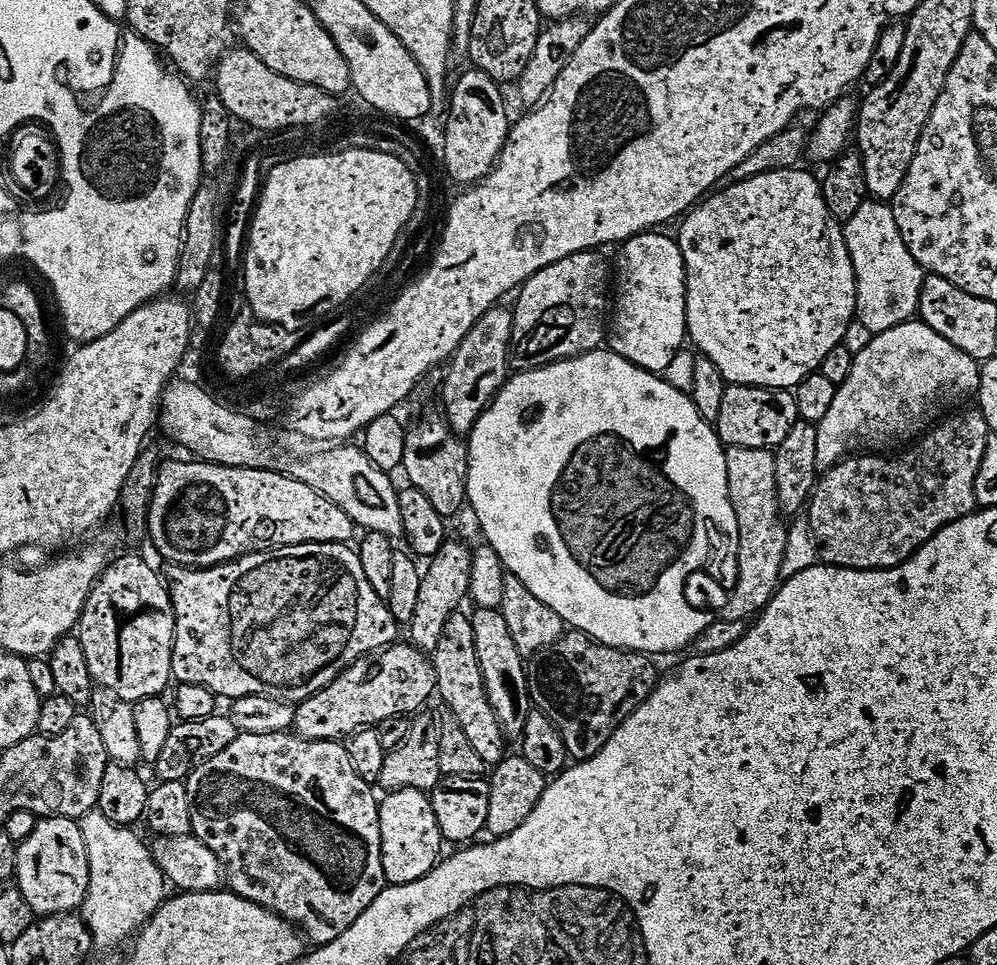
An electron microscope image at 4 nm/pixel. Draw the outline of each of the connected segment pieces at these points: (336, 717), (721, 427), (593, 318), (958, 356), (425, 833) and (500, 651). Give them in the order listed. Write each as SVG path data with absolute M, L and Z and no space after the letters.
M411 643L396 644L393 648L385 647L375 654L369 654L355 662L349 663L330 686L303 701L294 712L294 732L301 740L343 741L353 732L365 728L380 726L383 720L392 720L395 716L404 716L407 712L416 714L436 692L436 676L432 671L432 661Z
M728 386L724 389L722 406L714 421L716 435L725 445L734 448L766 448L775 450L798 422L791 391L775 388Z
M596 250L587 252L575 252L570 258L562 258L562 262L554 262L542 270L538 270L530 277L525 284L520 285L518 295L515 297L514 311L514 330L512 331L512 347L510 349L510 364L516 372L529 372L532 368L541 368L547 364L553 364L559 360L570 360L574 356L584 356L587 352L597 351L606 340L606 308L604 312L604 291L609 291L610 280L608 284L608 264L600 257L601 253Z
M913 318L907 324L875 333L871 342L861 352L855 353L846 382L837 387L830 410L826 410L826 418L815 425L817 469L830 469L841 460L859 453L863 440L868 447L865 449L872 454L884 454L889 450L899 449L896 448L899 444L907 445L915 441L921 434L927 433L945 413L952 410L947 408L954 407L963 396L968 396L971 392L973 395L979 389L980 369L981 365L970 358L970 354L962 354L958 346L946 342L942 334L930 330L930 326L919 319Z
M406 789L401 792L388 792L379 801L380 806L380 849L384 879L389 885L418 882L441 859L440 827L434 818L434 810L429 793Z
M476 608L471 613L474 646L480 674L484 679L484 694L488 705L496 715L500 730L505 737L519 738L524 733L526 718L530 711L528 695L528 674L526 660L514 646L506 620L501 612L494 608Z

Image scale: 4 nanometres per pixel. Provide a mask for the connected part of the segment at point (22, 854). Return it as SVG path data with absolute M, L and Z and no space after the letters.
M71 816L37 819L30 838L17 847L14 880L37 917L66 916L83 909L90 884L90 866L79 823Z

